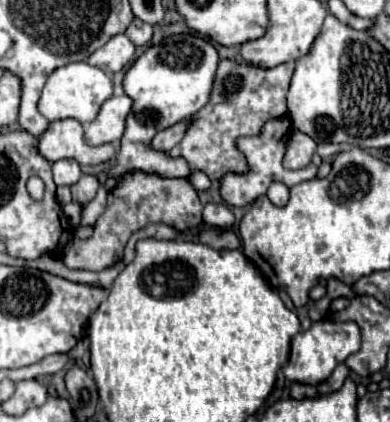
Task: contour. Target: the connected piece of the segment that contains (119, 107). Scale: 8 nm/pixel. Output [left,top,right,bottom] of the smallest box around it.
[84,95,132,145]

